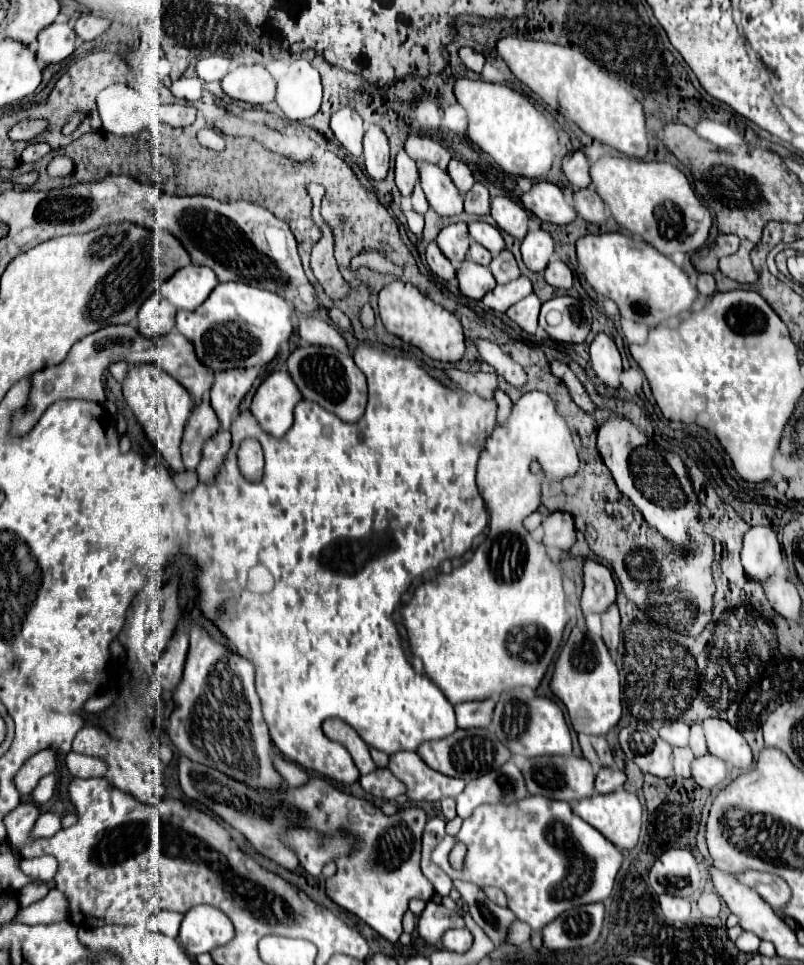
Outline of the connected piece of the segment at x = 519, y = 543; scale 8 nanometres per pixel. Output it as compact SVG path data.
M529 391L525 393L515 405L513 405L513 411L511 411L511 417L507 421L505 427L495 427L493 433L487 437L487 443L483 447L483 453L479 457L479 465L477 465L477 487L479 487L479 493L489 509L489 515L491 515L491 521L489 521L489 535L487 539L477 547L477 551L473 553L473 559L467 561L463 567L451 571L449 575L443 575L439 573L433 581L427 581L423 585L419 585L415 589L415 595L413 599L403 605L401 609L401 617L403 617L403 625L407 629L407 635L409 635L409 647L411 647L411 653L415 657L419 657L423 661L423 669L425 669L425 675L443 691L443 695L451 701L451 705L457 705L457 703L465 703L465 701L471 701L471 699L487 699L487 697L493 697L493 695L499 695L503 689L507 687L531 687L531 689L537 689L537 685L541 683L549 663L553 661L553 655L561 643L561 637L563 637L563 629L569 621L569 615L565 611L565 593L563 593L563 585L561 585L561 567L557 563L553 563L549 559L549 555L545 553L545 547L535 541L529 531L523 527L523 519L533 513L537 507L539 507L539 487L541 487L541 479L535 477L531 471L529 471L529 465L531 461L539 461L541 467L545 469L545 475L553 481L559 481L563 479L565 475L575 475L577 467L579 467L579 455L577 455L577 449L573 445L573 439L571 439L571 433L567 429L567 423L559 417L559 413L555 411L555 405L551 403L551 399L547 399L547 395L543 395L541 391Z

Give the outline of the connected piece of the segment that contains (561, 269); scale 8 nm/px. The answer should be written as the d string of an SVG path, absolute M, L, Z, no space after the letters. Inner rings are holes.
M555 255L551 257L551 263L545 269L545 281L555 289L569 289L573 283L571 269Z

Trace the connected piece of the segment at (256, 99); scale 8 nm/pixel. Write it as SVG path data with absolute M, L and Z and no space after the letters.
M241 65L227 73L221 81L223 91L237 101L265 105L275 99L275 81L261 65Z

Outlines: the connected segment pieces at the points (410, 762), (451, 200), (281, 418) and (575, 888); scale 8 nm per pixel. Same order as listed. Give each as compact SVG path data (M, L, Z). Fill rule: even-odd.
M401 751L389 757L391 773L407 785L407 797L411 801L441 801L445 797L457 797L465 781L441 775L427 767L417 753Z
M423 163L419 175L421 175L423 193L437 215L453 217L463 211L463 195L455 191L447 171L435 167L433 163Z
M285 369L273 371L257 387L251 411L261 427L273 435L283 437L293 425L293 407L303 399L291 375Z
M535 795L511 805L499 803L477 807L475 813L463 821L463 827L455 837L447 835L443 839L443 843L433 851L433 859L451 879L471 881L481 889L499 887L507 895L509 909L517 915L517 919L527 923L533 931L541 931L545 923L551 923L557 915L571 907L605 901L613 889L615 875L621 867L623 855L595 827L591 827L583 819L577 819L569 803L551 803L551 799ZM457 841L467 847L463 869L459 871L453 869L449 863L449 853L457 845Z

